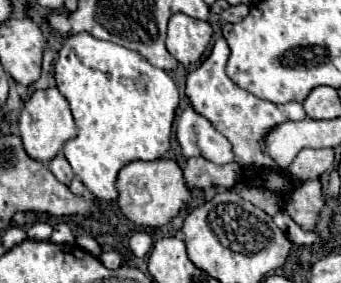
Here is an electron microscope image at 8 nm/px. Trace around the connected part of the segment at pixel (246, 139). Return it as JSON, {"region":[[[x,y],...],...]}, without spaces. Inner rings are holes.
{"region":[[[219,38],[213,44],[213,50],[209,58],[193,72],[187,74],[185,80],[185,94],[193,106],[193,110],[201,116],[205,116],[211,126],[221,132],[231,144],[235,162],[241,164],[265,164],[265,168],[277,168],[269,156],[261,156],[261,148],[257,148],[257,136],[261,132],[269,132],[273,124],[281,124],[285,120],[305,120],[307,114],[299,102],[287,102],[287,104],[273,104],[267,100],[261,100],[253,96],[251,92],[239,88],[225,72],[225,64],[229,60],[229,44],[225,38]]]}

